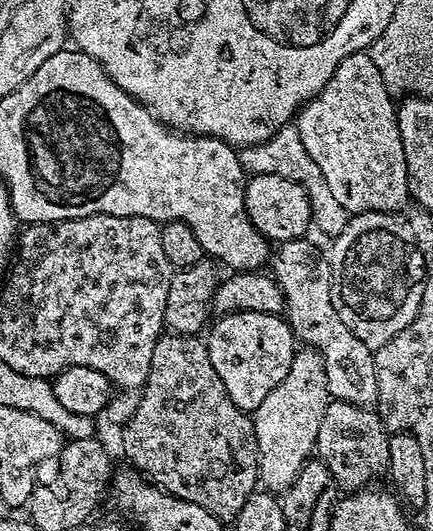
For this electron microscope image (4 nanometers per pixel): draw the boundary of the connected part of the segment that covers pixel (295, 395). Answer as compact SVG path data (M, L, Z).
M307 346L295 350L292 369L288 369L284 381L280 381L280 385L276 385L276 389L272 389L252 412L258 446L258 478L265 490L282 493L292 485L300 469L315 454L320 420L331 402L322 352Z

